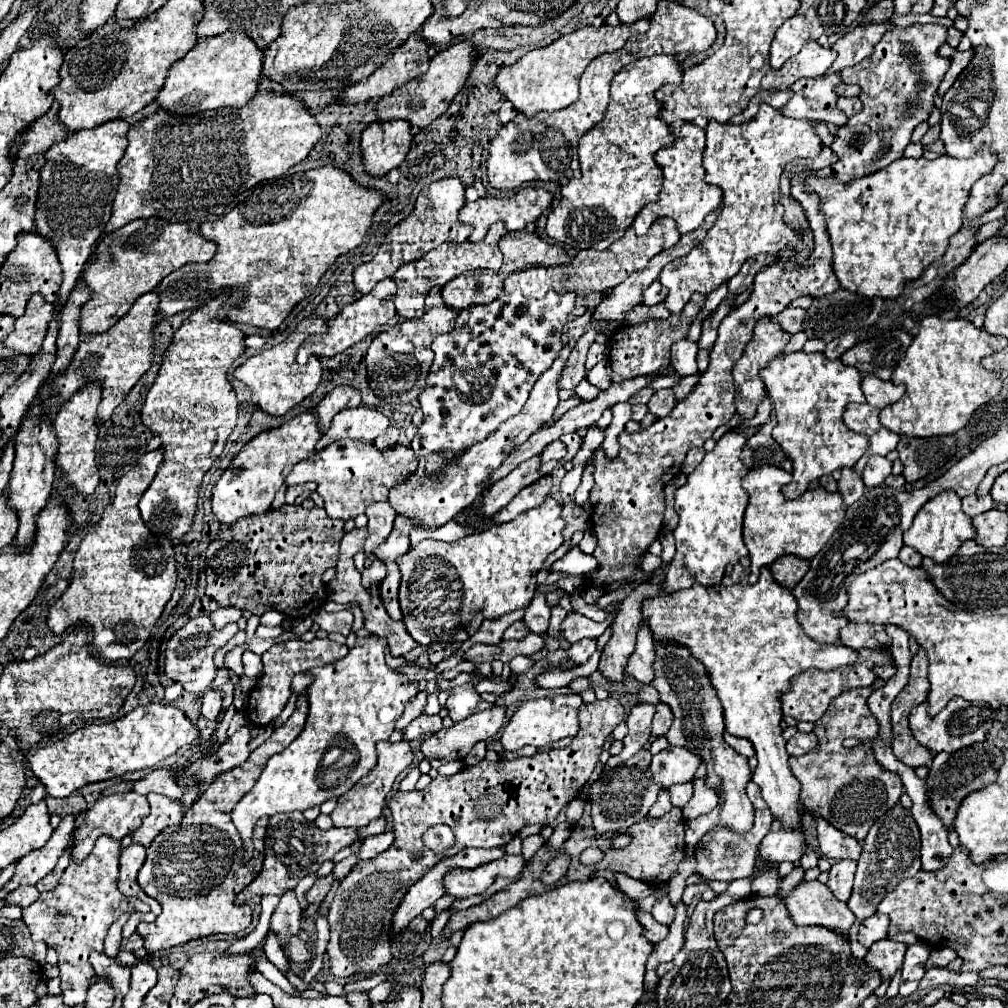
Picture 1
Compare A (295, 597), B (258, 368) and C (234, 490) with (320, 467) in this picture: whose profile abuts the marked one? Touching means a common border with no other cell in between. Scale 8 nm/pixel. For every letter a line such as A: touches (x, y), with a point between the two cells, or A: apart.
A: touches (332, 517)
B: apart
C: touches (295, 465)

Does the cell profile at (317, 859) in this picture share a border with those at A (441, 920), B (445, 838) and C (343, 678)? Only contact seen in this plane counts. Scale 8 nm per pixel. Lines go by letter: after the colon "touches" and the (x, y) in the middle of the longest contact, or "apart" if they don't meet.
A: apart
B: apart
C: touches (287, 813)

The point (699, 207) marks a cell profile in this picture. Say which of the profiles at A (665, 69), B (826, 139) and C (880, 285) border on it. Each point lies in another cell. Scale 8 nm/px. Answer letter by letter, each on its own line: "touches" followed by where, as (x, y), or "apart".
A: touches (661, 172)
B: apart
C: apart

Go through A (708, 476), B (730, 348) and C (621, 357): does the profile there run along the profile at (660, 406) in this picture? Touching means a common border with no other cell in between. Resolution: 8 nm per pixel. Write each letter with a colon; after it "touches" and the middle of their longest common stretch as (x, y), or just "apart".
A: apart
B: touches (670, 412)
C: apart

